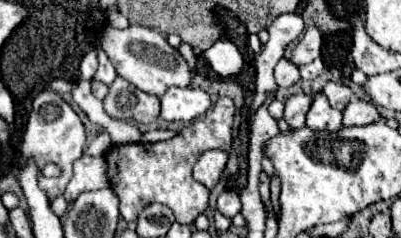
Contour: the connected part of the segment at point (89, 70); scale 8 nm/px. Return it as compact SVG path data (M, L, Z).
M99 47L91 49L89 53L85 53L85 57L83 57L83 61L81 61L81 67L79 67L81 79L93 79L95 71L97 71L97 65L99 65L99 61L97 61L97 51L99 51Z

